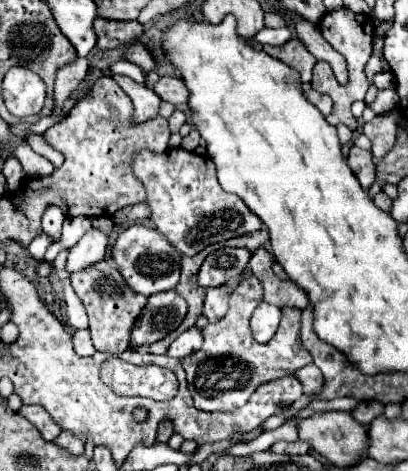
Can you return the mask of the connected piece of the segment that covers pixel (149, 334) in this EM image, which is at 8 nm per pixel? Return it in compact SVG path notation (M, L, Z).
M157 292L147 300L145 310L131 330L131 346L149 346L173 332L187 314L187 302L175 292Z

